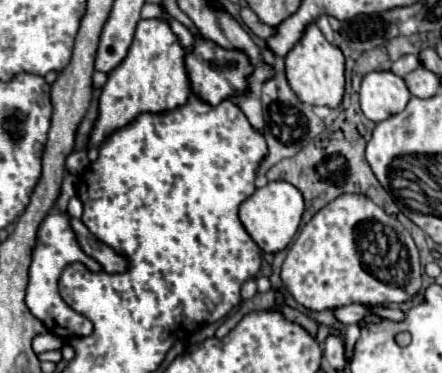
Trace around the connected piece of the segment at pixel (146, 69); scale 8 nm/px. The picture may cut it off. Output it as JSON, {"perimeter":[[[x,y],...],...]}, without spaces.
{"perimeter":[[[142,19],[136,27],[128,55],[114,71],[108,73],[108,81],[100,95],[100,117],[90,133],[90,145],[100,147],[110,133],[128,125],[140,113],[162,113],[184,105],[190,95],[190,79],[186,75],[184,57],[186,51],[166,21]]]}

